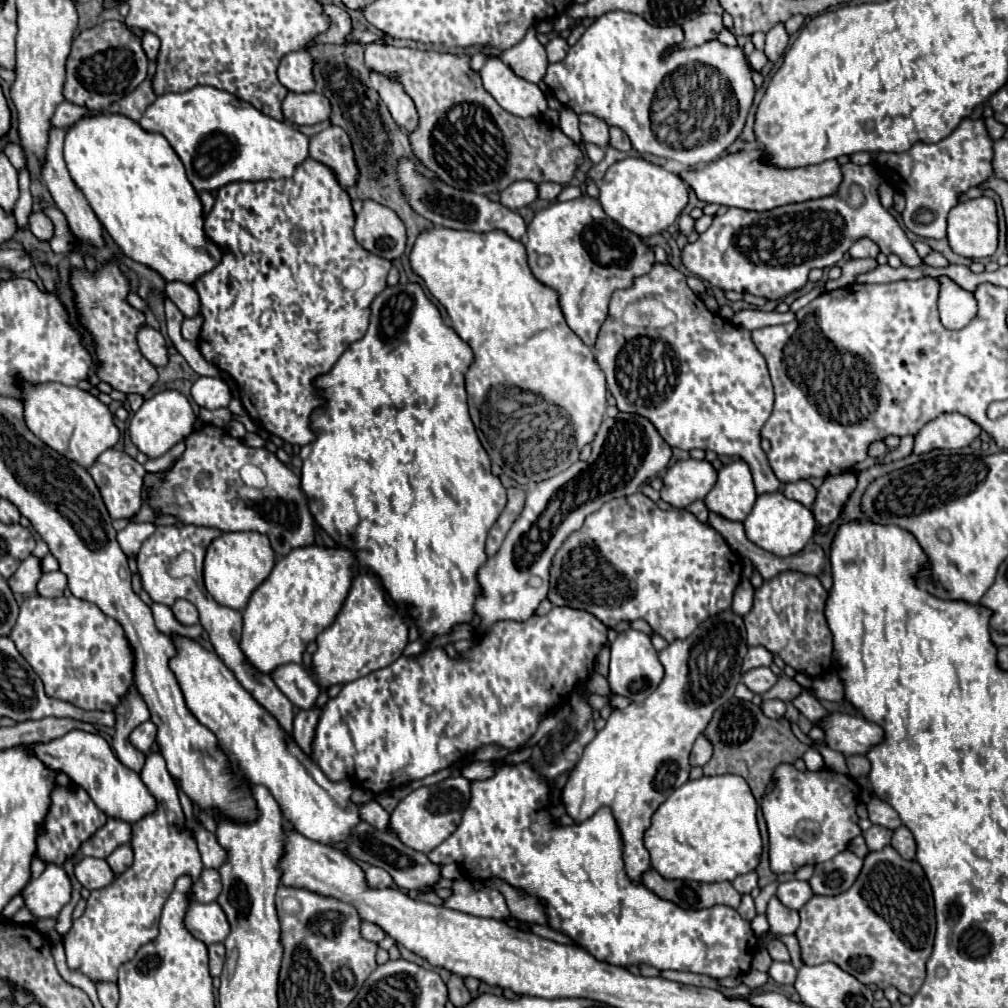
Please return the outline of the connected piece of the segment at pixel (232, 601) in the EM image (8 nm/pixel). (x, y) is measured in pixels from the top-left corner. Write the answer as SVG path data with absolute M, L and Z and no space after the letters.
M225 532L215 538L205 554L205 588L221 606L243 610L253 590L263 584L275 566L275 554L269 546L267 536L259 532Z

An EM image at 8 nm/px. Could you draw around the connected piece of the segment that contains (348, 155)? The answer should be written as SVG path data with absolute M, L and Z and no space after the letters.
M329 126L317 136L311 138L309 154L313 160L329 166L341 184L341 188L349 190L359 180L359 168L353 156L351 140L339 126Z

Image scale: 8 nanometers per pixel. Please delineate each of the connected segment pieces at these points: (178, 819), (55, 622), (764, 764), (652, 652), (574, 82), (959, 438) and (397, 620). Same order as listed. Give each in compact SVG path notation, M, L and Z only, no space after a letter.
M153 752L147 754L147 762L139 776L155 796L159 808L155 814L149 814L133 824L131 848L135 852L135 860L131 868L119 874L111 886L91 892L83 916L73 922L63 940L67 966L87 974L93 982L117 982L119 964L131 960L139 946L157 938L159 916L163 904L175 888L177 878L189 876L193 882L197 882L197 876L203 870L195 840L191 834L181 832L185 816L179 804L175 782L165 766L163 756Z
M75 596L25 598L11 640L45 684L45 694L71 702L83 710L111 712L125 688L133 686L133 646L121 624L105 616L95 604Z
M731 698L721 708L717 708L709 726L705 728L705 736L711 740L715 752L713 752L713 758L703 766L703 772L707 776L739 774L749 784L755 800L763 798L767 784L771 780L773 768L777 764L781 762L793 764L809 748L807 744L803 744L793 736L789 722L785 718L769 720L753 702L745 702L737 698Z
M625 630L621 632L615 642L611 644L611 664L609 664L609 688L619 694L627 696L633 702L645 700L649 694L657 690L657 684L663 680L663 664L659 662L659 654L651 644L651 638L639 630Z
M607 12L585 30L561 62L549 64L543 82L551 88L555 98L575 114L589 112L609 126L621 128L631 138L637 152L671 158L685 166L705 166L717 160L737 140L745 124L755 96L751 64L743 48L729 48L719 40L705 42L697 48L685 48L663 58L663 50L671 46L671 42L683 42L679 26L657 28L637 14Z
M959 412L941 414L939 418L927 422L915 434L915 448L913 454L925 454L937 448L965 448L975 438L979 438L981 426Z
M365 574L353 580L349 596L335 622L317 636L317 652L311 658L311 676L325 692L335 684L349 684L369 672L393 664L407 646L405 610L393 610L385 604L375 576Z

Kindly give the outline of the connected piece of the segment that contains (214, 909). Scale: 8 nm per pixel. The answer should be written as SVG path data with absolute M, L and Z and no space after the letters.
M191 902L185 916L185 928L191 932L193 938L201 940L203 944L223 942L229 934L227 918L217 902Z

